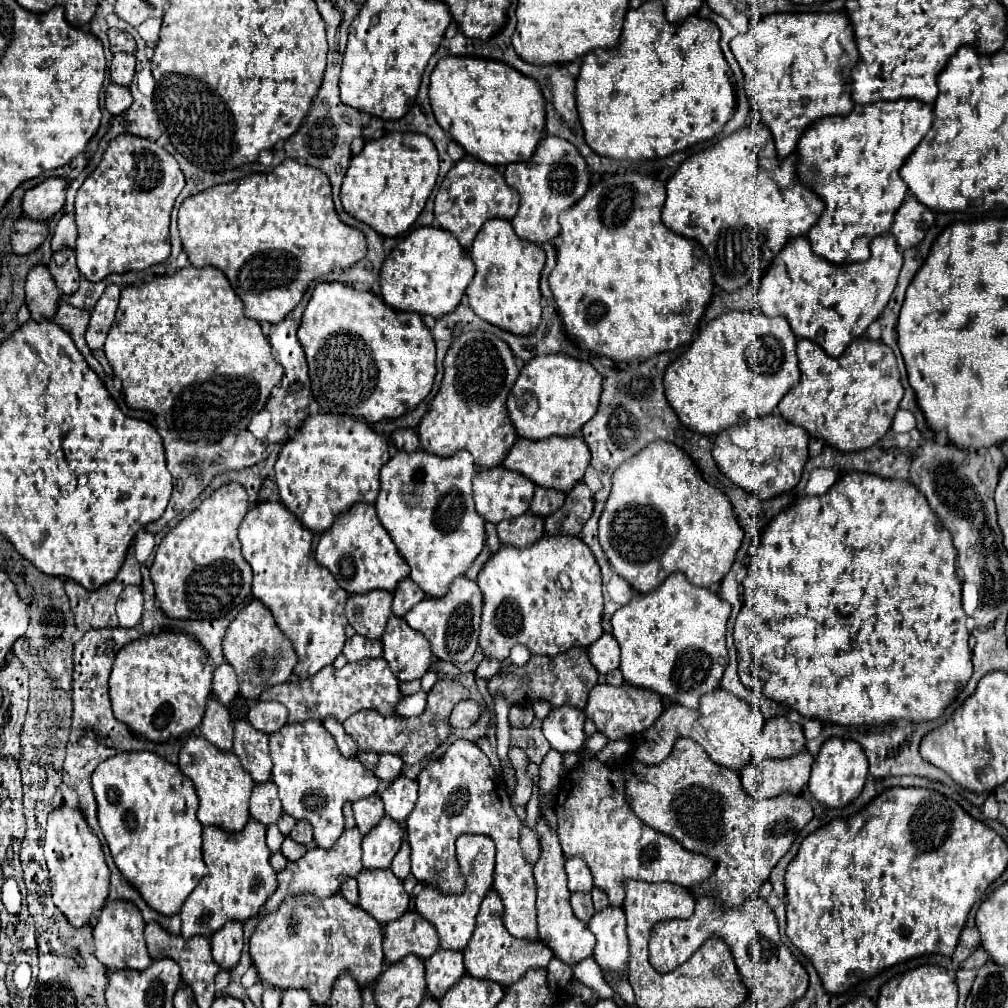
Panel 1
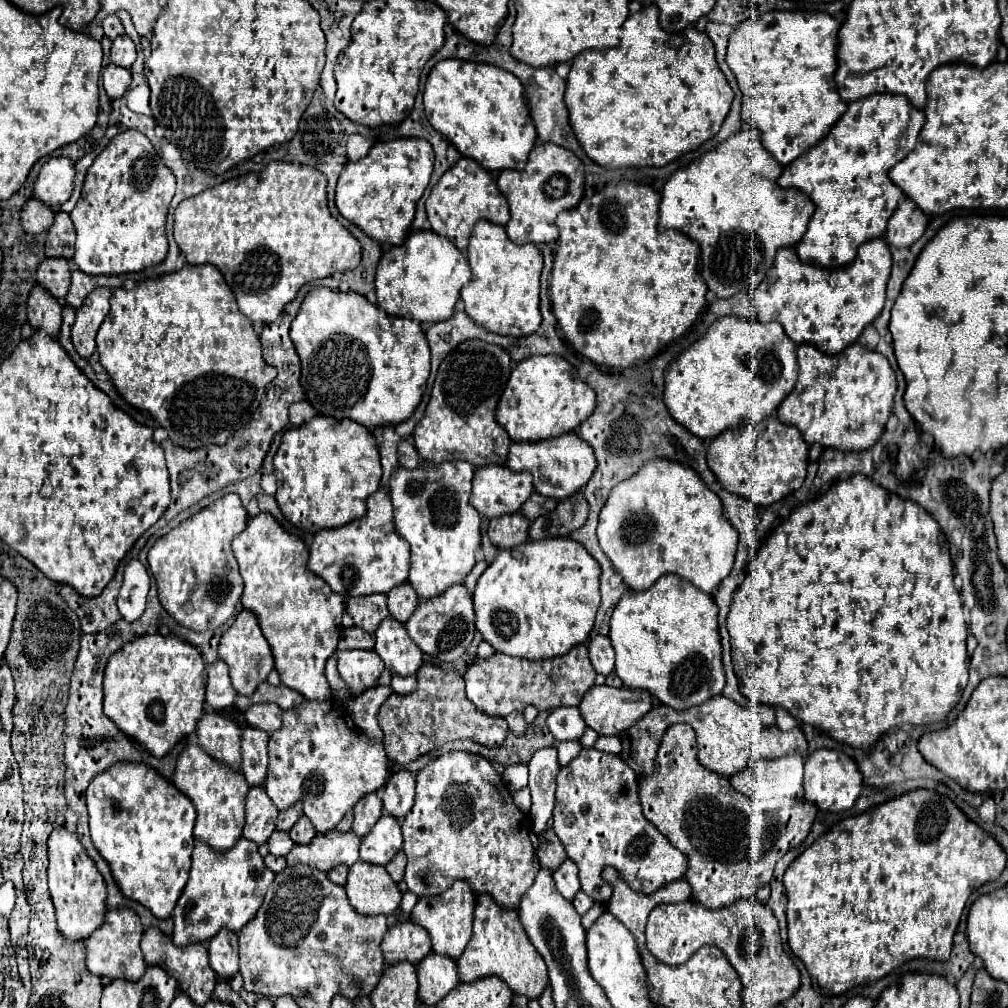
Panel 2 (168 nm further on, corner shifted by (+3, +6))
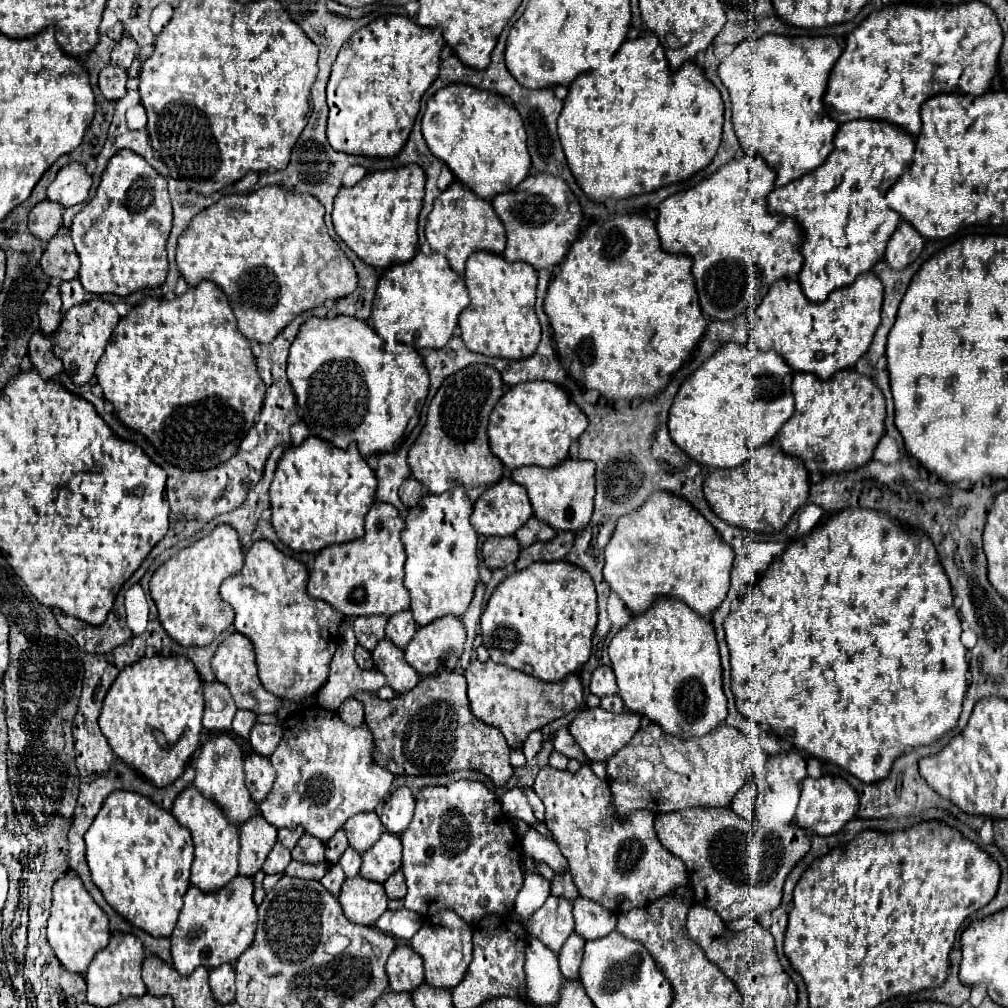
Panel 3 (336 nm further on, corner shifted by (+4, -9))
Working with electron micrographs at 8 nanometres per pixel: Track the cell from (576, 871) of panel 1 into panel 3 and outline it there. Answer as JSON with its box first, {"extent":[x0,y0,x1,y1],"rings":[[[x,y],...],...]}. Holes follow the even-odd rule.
{"extent":[528,896,574,952],"rings":[[[550,896],[528,920],[528,932],[544,942],[552,952],[558,952],[566,938],[574,932],[572,918],[574,902],[562,896]]]}

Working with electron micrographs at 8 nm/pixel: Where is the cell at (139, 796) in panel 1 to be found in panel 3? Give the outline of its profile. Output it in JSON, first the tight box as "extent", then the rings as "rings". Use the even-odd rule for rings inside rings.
{"extent":[86,790,194,938],"rings":[[[116,790],[104,800],[98,816],[86,832],[86,860],[94,884],[102,890],[108,904],[120,912],[130,924],[160,938],[168,938],[176,926],[182,908],[182,896],[190,886],[190,866],[194,858],[194,844],[188,828],[176,824],[176,818],[154,804],[148,796],[136,792]]]}

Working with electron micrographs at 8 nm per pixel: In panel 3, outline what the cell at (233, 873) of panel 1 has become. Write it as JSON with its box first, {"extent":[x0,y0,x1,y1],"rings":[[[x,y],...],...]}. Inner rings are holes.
{"extent":[170,874,258,976],"rings":[[[238,874],[216,892],[202,892],[198,886],[190,886],[184,894],[184,906],[170,936],[174,968],[188,976],[198,966],[206,966],[208,970],[212,970],[224,962],[234,962],[240,952],[244,952],[248,944],[252,944],[256,920],[258,906],[254,902],[252,876]]]}

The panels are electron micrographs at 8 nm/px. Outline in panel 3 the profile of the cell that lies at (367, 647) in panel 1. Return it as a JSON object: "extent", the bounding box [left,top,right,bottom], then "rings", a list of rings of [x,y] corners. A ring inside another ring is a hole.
{"extent":[354,644,374,670],"rings":[[[360,644],[356,646],[354,658],[356,658],[356,662],[358,662],[358,666],[360,666],[360,668],[364,668],[364,670],[370,670],[370,668],[374,668],[374,662],[372,662],[372,654],[370,654],[366,648],[362,648]]]}

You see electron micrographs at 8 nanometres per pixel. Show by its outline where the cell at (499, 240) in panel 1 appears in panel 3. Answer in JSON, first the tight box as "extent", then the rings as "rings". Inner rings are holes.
{"extent":[460,252,540,358],"rings":[[[472,252],[464,280],[470,292],[470,306],[460,314],[462,340],[468,350],[498,358],[528,358],[540,342],[540,324],[534,312],[536,270],[528,262],[506,262],[502,254]]]}

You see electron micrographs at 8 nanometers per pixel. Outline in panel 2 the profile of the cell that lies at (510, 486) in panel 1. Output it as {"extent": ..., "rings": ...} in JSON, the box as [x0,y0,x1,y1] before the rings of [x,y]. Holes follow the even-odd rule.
{"extent":[471,465,533,517],"rings":[[[485,465],[473,477],[471,505],[485,517],[517,513],[533,493],[533,477],[515,473],[507,465]]]}

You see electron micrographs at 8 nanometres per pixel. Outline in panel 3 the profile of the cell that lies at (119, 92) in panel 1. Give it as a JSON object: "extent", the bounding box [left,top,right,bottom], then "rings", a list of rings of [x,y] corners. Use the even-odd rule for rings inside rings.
{"extent":[98,66,128,102],"rings":[[[106,66],[98,76],[98,86],[106,100],[116,102],[126,96],[126,80],[128,80],[128,74],[124,68]]]}

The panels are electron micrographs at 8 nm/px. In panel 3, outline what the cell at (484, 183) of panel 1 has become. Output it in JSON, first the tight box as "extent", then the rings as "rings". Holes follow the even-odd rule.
{"extent":[424,180,506,274],"rings":[[[454,180],[436,198],[432,212],[428,214],[428,222],[426,222],[424,232],[426,232],[426,240],[428,240],[430,248],[434,252],[444,254],[448,258],[450,266],[460,274],[464,272],[466,258],[472,252],[488,250],[488,252],[502,254],[504,246],[506,246],[506,232],[504,232],[504,226],[502,226],[500,218],[496,216],[494,208],[486,200],[482,200],[480,196],[470,192],[460,180]]]}

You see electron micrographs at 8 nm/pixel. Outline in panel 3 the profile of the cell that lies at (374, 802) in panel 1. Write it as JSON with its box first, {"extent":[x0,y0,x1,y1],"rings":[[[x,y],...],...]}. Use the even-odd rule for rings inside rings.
{"extent":[344,812,382,854],"rings":[[[362,812],[348,818],[348,822],[344,824],[344,832],[350,846],[362,854],[380,838],[382,822],[376,812]]]}

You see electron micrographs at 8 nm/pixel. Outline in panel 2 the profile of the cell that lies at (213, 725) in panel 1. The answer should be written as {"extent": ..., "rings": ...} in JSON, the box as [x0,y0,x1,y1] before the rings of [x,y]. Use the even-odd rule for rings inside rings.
{"extent":[197,713,241,771],"rings":[[[205,713],[197,723],[199,747],[219,763],[239,771],[241,765],[241,729],[219,713]]]}

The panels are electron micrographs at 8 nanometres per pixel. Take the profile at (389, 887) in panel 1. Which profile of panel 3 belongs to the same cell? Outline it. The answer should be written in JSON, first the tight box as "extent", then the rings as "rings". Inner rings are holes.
{"extent":[338,876,388,926],"rings":[[[362,876],[348,878],[342,884],[338,900],[346,918],[362,926],[374,926],[376,920],[388,910],[388,896],[384,886]]]}

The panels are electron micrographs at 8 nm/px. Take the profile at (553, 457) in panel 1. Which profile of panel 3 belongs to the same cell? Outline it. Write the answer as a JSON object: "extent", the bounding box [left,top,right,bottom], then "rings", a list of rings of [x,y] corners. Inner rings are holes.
{"extent":[510,458,594,532],"rings":[[[566,458],[552,468],[542,466],[522,466],[510,472],[510,478],[528,490],[534,516],[552,524],[554,530],[578,532],[584,528],[592,516],[594,508],[594,464],[590,460]]]}

